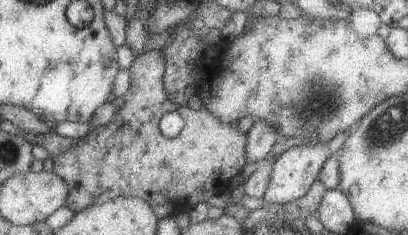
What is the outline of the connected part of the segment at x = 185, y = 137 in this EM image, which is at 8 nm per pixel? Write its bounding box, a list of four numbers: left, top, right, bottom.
[53,50,247,219]

